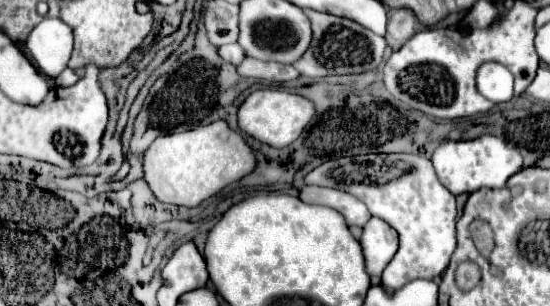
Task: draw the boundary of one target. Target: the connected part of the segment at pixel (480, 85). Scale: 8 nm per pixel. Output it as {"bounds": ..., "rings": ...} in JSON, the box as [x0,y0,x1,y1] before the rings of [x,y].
{"bounds":[477,63,513,103],"rings":[[[483,63],[477,69],[477,91],[493,103],[503,103],[513,97],[513,75],[499,63]]]}

